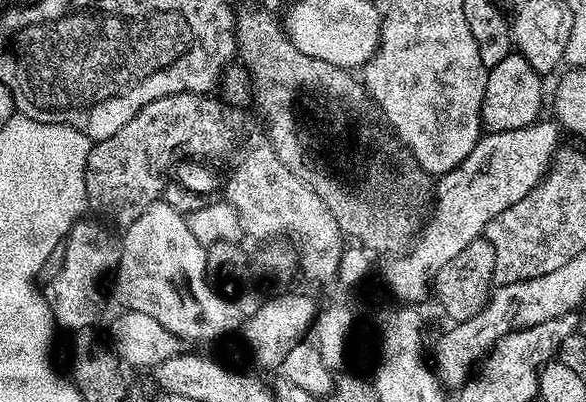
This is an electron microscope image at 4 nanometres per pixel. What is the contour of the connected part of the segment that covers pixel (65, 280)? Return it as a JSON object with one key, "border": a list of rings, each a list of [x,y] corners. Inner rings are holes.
{"border":[[[82,217],[73,223],[72,229],[63,240],[61,254],[61,267],[44,286],[43,294],[52,309],[54,322],[61,328],[67,328],[67,331],[81,330],[87,327],[93,327],[96,320],[103,311],[103,291],[98,280],[107,272],[109,274],[116,270],[119,263],[119,257],[122,256],[121,238],[108,224],[95,217]]]}

